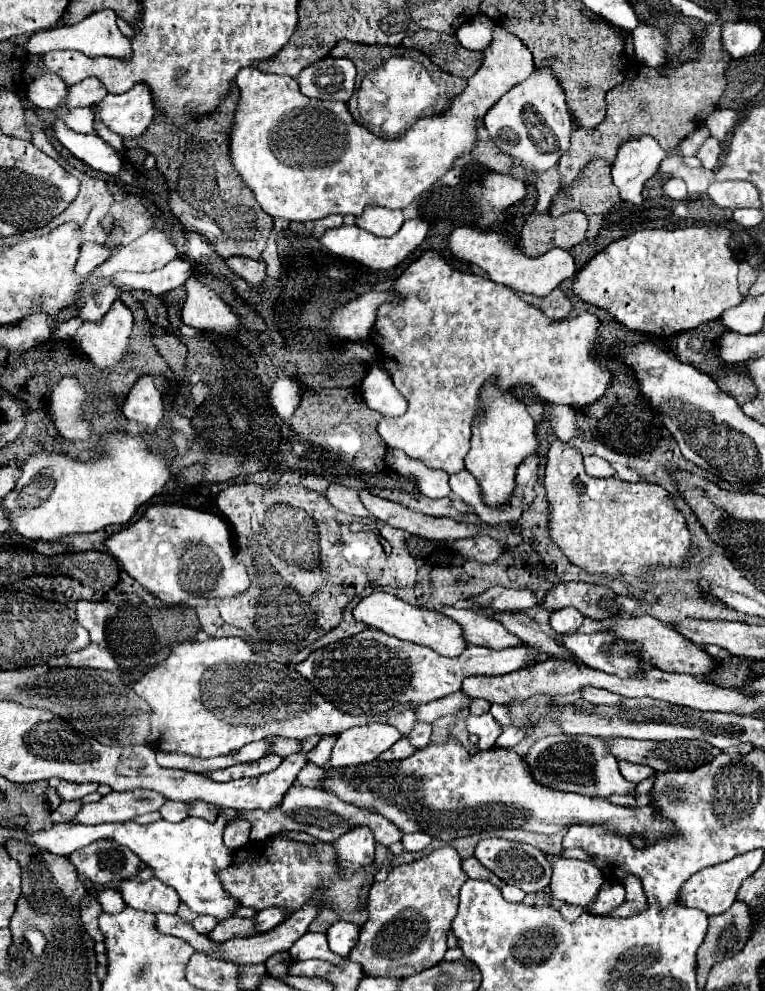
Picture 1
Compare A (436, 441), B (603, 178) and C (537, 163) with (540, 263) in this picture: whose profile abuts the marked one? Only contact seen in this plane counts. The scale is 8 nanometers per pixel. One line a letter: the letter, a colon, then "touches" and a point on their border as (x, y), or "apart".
A: touches (502, 284)
B: apart
C: apart

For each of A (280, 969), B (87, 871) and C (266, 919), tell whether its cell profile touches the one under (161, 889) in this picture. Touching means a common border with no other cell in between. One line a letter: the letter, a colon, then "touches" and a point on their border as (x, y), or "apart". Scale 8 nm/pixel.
A: apart
B: touches (126, 879)
C: apart

